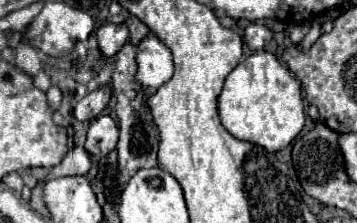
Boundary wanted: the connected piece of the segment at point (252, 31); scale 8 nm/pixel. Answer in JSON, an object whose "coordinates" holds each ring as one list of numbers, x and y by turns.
{"coordinates":[[250,24,244,32,244,40,252,52,264,50,264,46,270,38,272,38,272,32,264,24]]}

